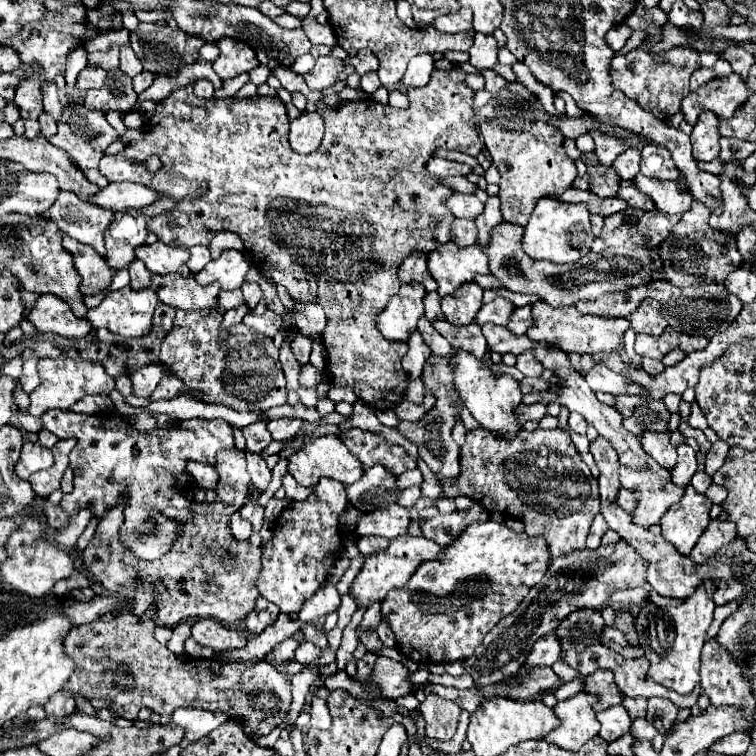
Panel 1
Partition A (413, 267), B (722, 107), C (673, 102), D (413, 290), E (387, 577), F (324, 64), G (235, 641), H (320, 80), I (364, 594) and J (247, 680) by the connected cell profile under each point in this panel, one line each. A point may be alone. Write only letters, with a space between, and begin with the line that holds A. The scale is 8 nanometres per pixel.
A
B
C
D
E I
F H
G
J

